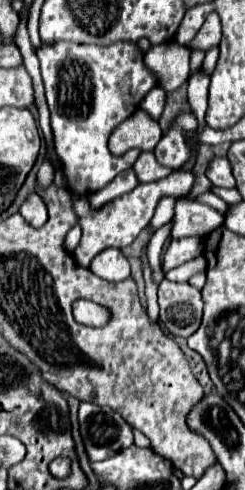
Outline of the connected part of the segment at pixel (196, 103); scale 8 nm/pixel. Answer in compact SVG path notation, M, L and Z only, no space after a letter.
M198 68L188 78L188 102L200 122L200 128L206 126L204 112L206 112L206 102L208 102L208 84L210 84L210 76L202 74L202 68Z

